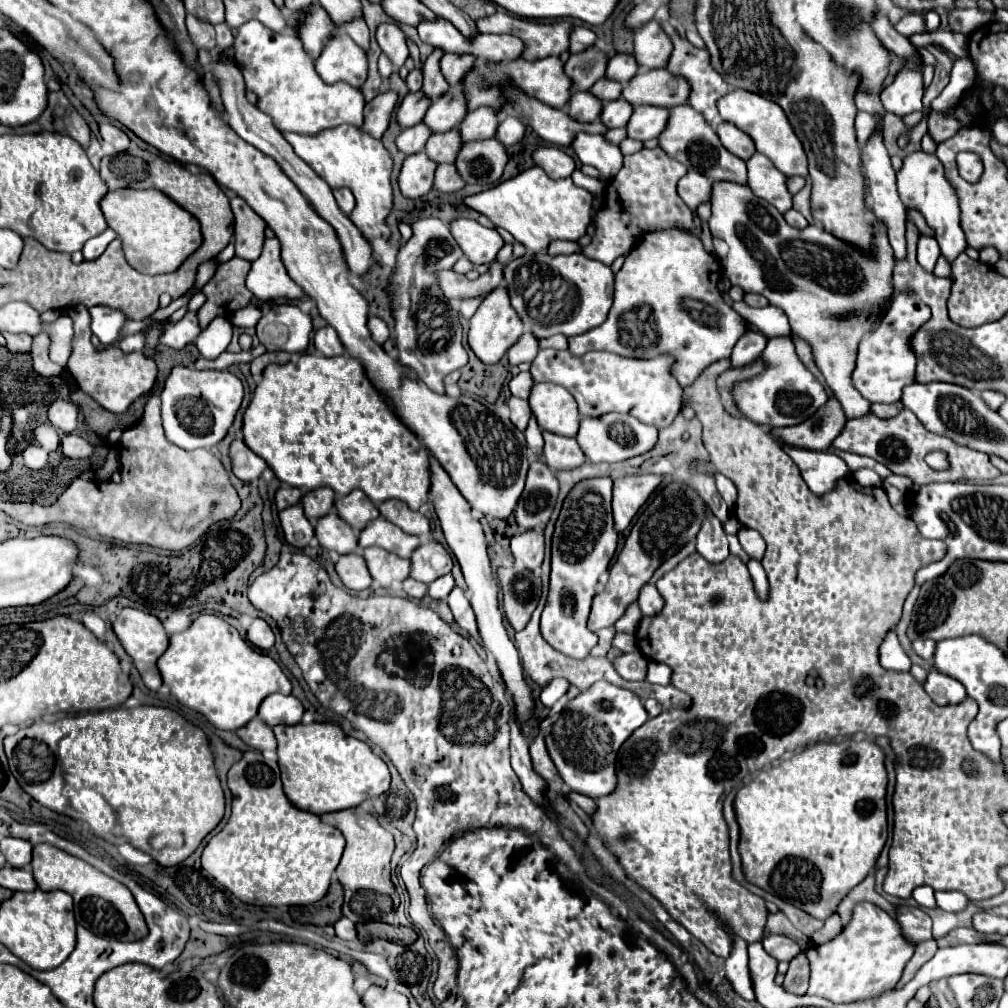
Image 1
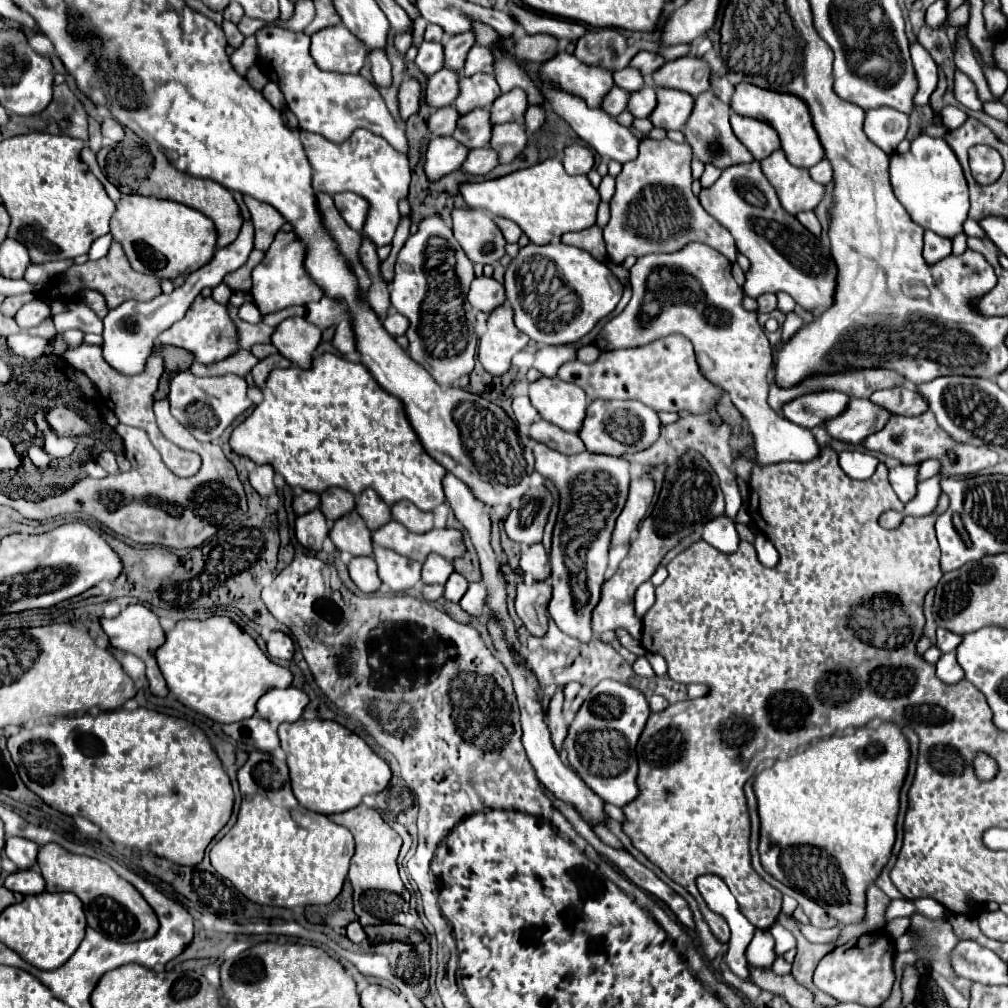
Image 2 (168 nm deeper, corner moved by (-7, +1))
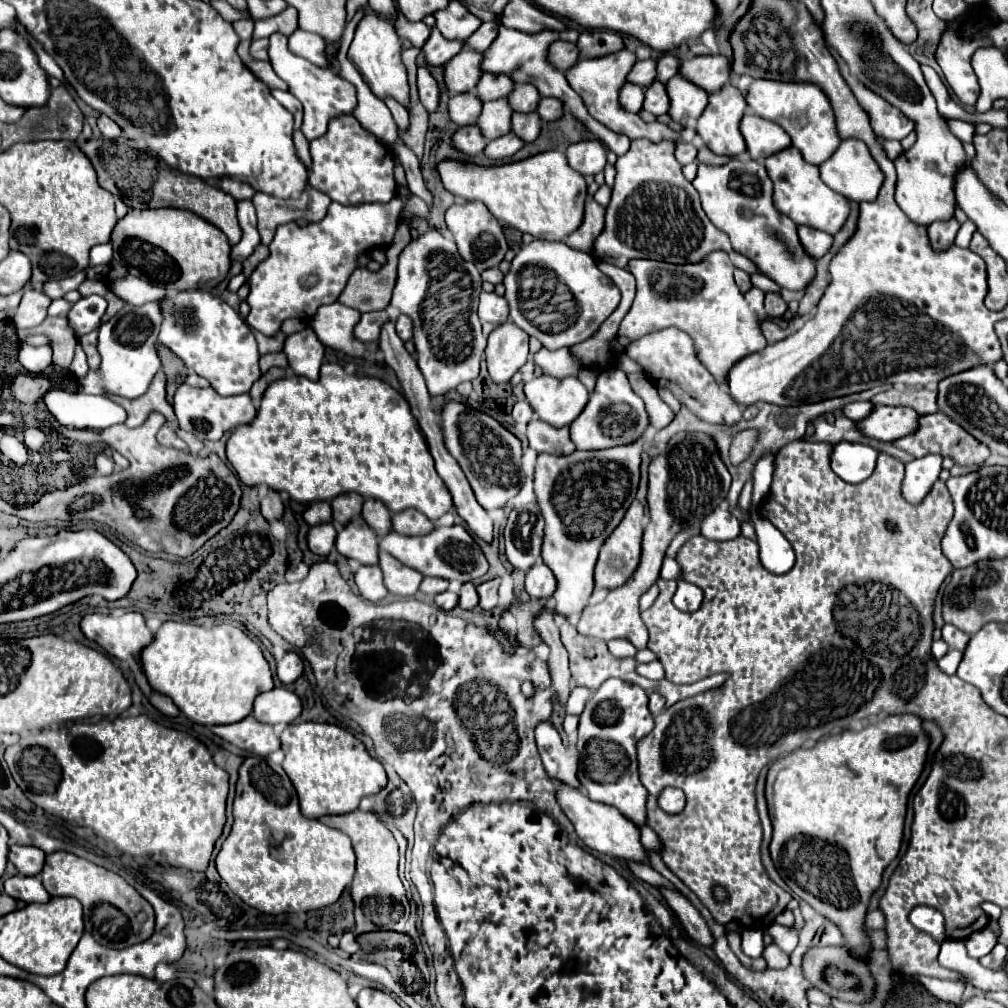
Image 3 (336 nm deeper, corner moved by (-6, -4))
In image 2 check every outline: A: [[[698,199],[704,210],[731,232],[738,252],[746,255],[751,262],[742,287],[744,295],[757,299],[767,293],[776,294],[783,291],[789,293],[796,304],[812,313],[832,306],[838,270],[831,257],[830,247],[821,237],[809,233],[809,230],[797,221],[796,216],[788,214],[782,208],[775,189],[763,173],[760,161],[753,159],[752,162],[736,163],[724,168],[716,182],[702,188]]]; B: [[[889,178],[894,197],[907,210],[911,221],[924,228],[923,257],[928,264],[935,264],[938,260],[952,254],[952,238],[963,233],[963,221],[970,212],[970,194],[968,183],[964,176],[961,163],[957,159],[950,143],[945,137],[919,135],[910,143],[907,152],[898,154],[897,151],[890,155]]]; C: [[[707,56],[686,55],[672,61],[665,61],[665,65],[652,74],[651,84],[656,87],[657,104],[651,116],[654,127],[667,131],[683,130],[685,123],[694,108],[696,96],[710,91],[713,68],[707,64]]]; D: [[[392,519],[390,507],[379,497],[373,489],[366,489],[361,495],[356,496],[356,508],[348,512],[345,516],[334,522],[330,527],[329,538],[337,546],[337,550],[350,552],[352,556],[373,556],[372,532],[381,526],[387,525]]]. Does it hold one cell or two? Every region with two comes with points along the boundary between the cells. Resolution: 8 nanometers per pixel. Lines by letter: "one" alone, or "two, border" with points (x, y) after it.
A: one
B: two, border (924, 231), (930, 229), (951, 239)
C: two, border (656, 87), (674, 87), (686, 91), (695, 97)
D: two, border (354, 510), (363, 521), (371, 533)

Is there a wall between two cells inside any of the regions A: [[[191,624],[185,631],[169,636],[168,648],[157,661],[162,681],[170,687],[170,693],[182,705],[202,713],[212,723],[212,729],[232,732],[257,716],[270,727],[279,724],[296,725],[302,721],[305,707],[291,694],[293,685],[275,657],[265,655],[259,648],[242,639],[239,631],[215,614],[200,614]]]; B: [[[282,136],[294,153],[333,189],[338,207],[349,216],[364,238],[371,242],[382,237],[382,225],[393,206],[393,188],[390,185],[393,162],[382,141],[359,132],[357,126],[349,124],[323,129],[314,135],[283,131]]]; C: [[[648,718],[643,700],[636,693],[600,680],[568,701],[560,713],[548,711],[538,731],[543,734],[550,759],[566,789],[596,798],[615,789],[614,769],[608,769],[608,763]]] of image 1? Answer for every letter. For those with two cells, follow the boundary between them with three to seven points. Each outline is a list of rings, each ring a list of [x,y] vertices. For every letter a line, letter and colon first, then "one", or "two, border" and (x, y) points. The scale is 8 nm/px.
A: two, border (290, 694), (280, 692), (270, 694), (259, 705), (257, 715)
B: two, border (333, 190), (339, 186), (346, 186), (353, 194), (355, 205), (349, 215)
C: one

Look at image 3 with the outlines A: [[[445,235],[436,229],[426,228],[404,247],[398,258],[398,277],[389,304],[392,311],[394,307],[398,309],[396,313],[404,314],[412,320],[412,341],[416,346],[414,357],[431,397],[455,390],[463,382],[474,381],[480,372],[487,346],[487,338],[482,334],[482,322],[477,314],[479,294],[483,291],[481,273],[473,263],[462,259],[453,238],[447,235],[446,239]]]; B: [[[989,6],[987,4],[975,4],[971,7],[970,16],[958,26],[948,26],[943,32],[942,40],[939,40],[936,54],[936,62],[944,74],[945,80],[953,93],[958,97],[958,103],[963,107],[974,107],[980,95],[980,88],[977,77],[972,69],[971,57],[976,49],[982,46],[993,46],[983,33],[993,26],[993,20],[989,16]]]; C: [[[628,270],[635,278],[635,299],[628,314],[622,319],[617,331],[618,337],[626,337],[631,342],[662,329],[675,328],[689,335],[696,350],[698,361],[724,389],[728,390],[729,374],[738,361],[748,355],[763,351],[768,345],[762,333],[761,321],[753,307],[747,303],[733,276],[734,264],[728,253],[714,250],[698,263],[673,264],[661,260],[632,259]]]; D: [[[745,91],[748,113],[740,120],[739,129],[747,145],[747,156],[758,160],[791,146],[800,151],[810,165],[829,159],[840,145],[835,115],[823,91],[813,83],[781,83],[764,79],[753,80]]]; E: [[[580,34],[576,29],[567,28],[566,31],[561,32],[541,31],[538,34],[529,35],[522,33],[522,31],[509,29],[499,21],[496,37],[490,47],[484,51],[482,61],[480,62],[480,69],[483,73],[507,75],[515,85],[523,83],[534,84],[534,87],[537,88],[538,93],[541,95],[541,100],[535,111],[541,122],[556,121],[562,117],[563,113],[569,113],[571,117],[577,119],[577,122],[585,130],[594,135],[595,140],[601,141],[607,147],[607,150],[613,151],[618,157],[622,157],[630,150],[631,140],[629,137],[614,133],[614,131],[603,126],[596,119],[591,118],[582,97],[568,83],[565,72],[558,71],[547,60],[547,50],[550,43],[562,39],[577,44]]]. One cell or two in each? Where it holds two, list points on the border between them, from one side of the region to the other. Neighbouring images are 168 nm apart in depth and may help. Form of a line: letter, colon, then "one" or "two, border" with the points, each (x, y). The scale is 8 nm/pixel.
A: one
B: one
C: one
D: two, border (748, 113), (750, 112), (776, 122), (786, 132), (791, 145)
E: two, border (541, 98), (557, 98), (565, 111)

